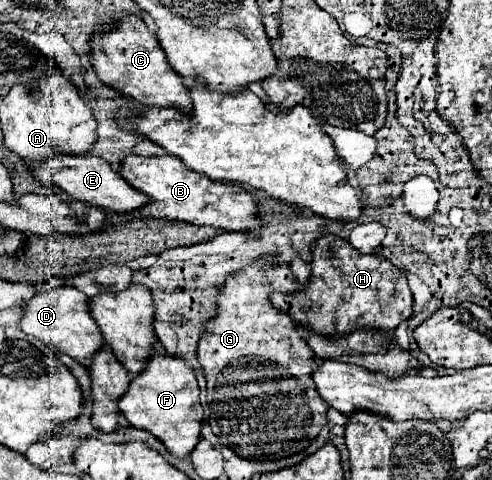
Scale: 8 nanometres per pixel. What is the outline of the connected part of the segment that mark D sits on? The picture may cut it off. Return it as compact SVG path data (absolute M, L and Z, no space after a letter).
M60 286L50 292L38 292L24 306L24 318L20 322L20 328L26 334L40 338L42 342L56 346L60 352L68 354L76 362L88 366L94 352L98 352L98 348L104 346L102 332L96 326L96 320L90 316L88 304L90 304L90 298L74 286Z

